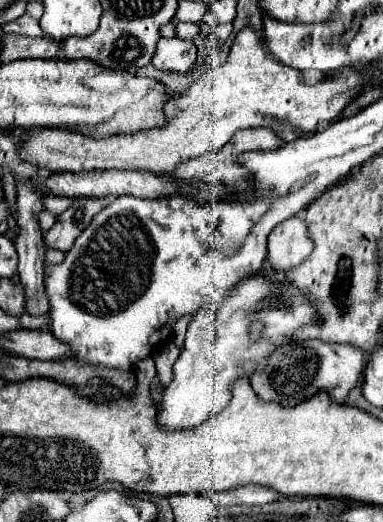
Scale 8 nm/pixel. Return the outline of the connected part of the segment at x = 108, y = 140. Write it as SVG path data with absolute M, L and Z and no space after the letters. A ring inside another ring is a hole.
M246 27L236 35L226 63L204 71L204 75L192 83L186 93L172 97L166 103L166 127L138 131L132 135L110 135L104 139L94 139L92 135L66 129L38 129L22 137L18 155L52 173L142 169L168 175L178 163L190 157L218 151L238 129L268 127L272 121L284 119L304 133L314 133L320 121L340 117L342 109L360 93L364 81L356 69L358 65L344 67L318 85L304 85L300 71L274 61L264 49L264 43L256 37L254 29Z

